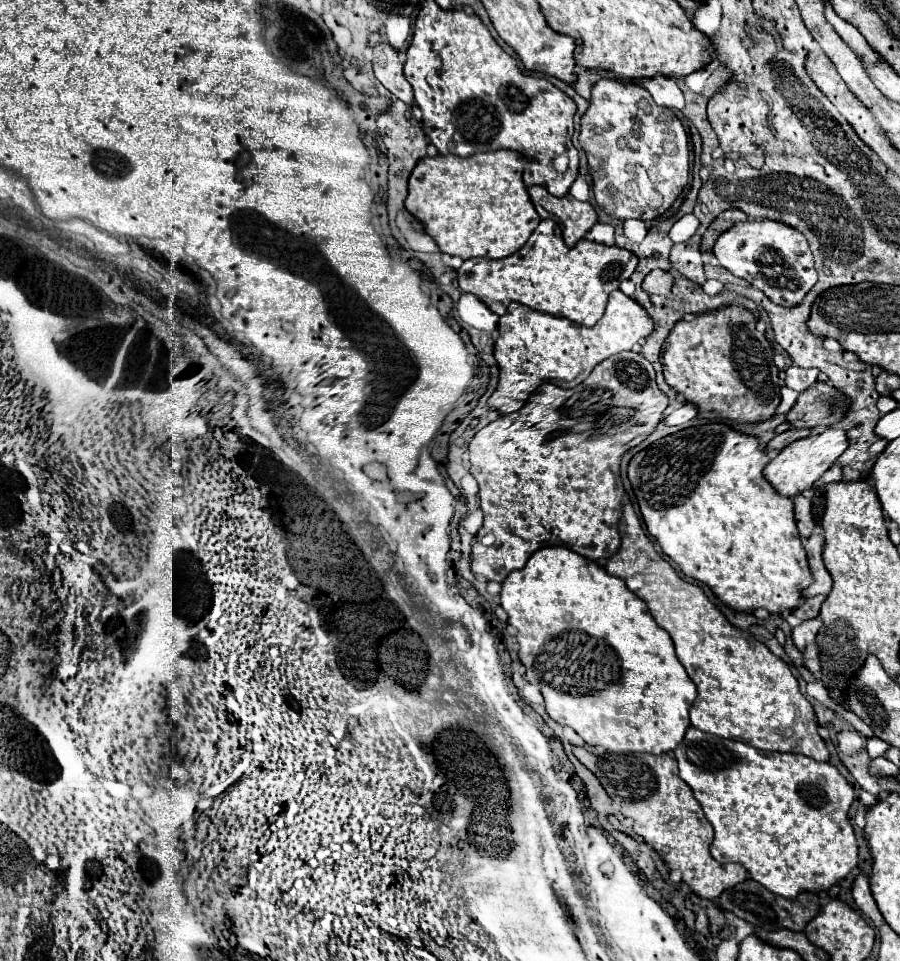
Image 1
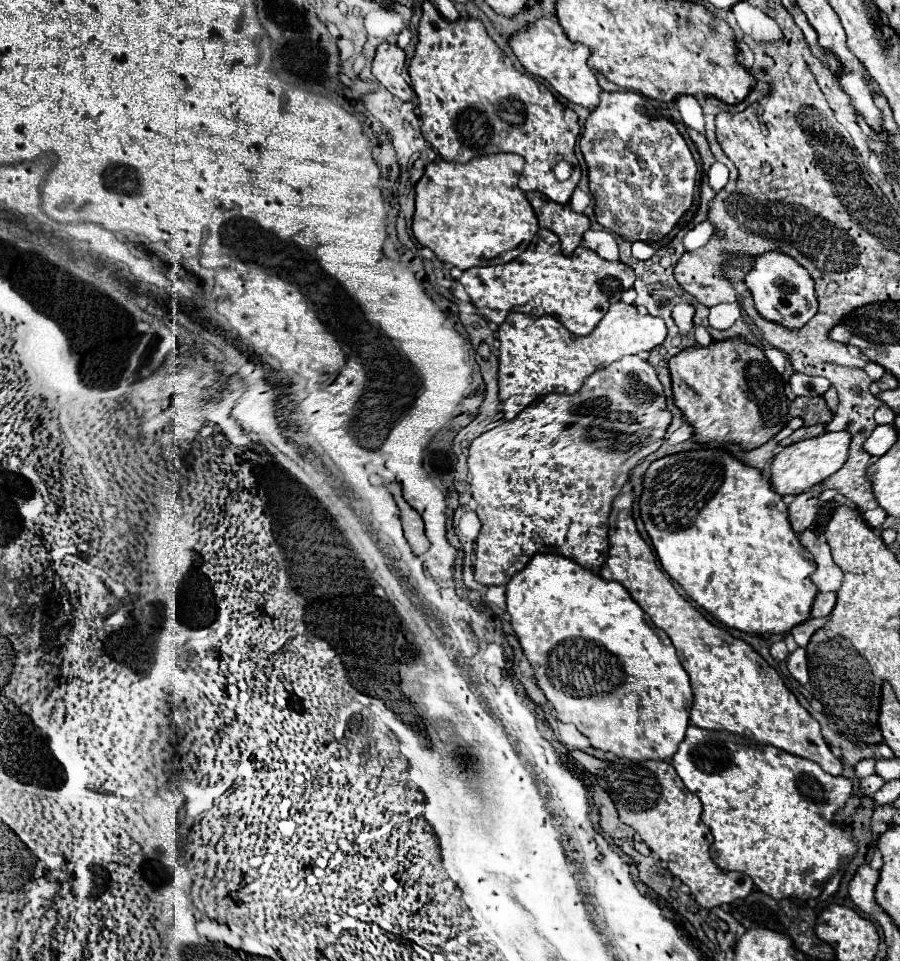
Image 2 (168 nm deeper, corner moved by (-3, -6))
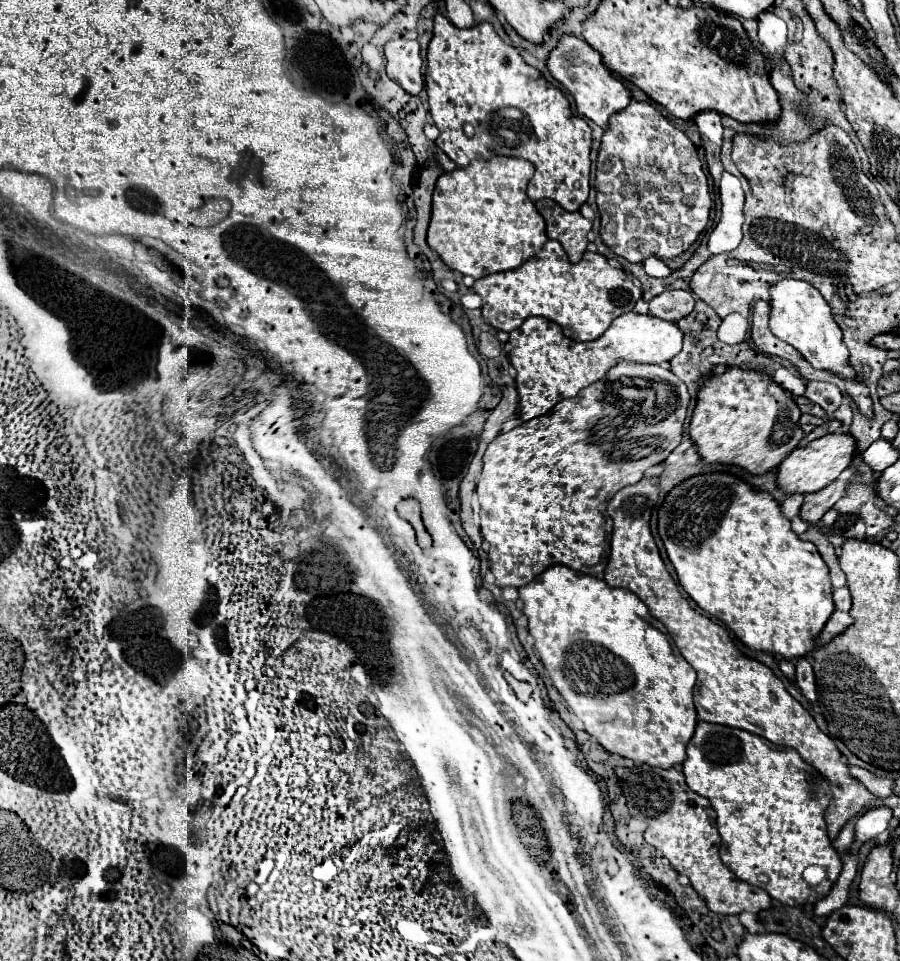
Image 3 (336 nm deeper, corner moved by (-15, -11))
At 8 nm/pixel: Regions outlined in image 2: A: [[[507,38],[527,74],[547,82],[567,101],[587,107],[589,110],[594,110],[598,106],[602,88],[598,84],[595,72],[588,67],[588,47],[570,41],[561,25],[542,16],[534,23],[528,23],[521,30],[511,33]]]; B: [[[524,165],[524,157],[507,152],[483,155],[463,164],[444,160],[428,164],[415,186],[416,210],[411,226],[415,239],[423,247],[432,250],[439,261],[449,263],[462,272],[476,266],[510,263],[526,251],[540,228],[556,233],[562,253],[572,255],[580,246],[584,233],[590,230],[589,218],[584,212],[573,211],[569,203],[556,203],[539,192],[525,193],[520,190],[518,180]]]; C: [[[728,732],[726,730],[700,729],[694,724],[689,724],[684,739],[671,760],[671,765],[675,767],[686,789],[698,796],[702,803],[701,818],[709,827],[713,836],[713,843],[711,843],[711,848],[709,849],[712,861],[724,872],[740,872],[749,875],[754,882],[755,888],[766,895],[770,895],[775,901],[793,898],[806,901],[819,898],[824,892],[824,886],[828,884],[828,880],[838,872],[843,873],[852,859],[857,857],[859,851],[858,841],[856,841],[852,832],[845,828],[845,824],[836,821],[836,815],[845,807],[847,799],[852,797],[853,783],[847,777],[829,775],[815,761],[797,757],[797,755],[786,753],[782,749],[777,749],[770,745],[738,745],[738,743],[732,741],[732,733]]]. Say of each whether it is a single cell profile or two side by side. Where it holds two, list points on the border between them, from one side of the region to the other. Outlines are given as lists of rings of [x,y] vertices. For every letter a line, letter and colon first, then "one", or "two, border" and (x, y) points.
A: one
B: two, border (525, 193), (525, 197), (540, 227)
C: one

